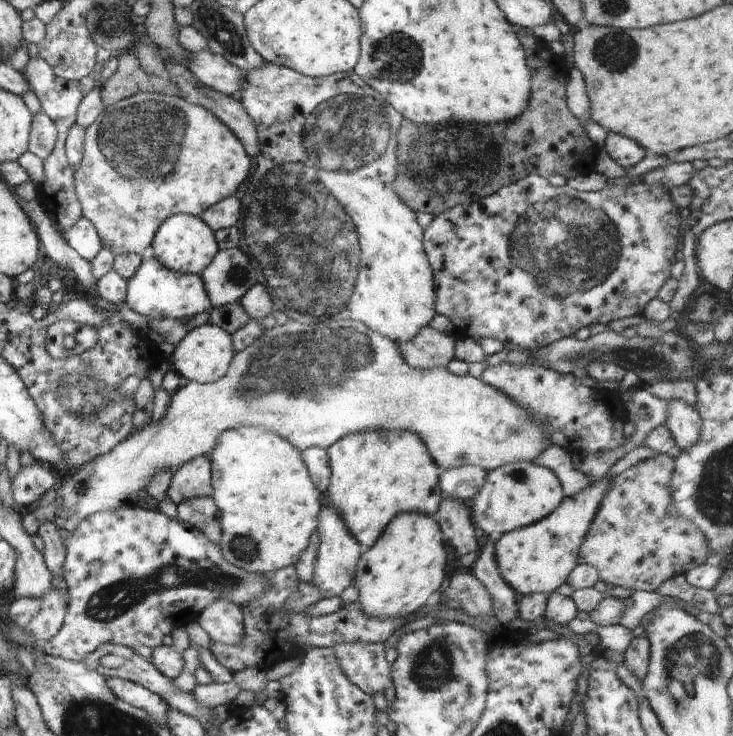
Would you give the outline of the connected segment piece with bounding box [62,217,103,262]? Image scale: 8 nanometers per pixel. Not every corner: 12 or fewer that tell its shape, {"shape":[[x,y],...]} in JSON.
{"shape":[[84,217],[62,236],[89,262],[103,249],[95,226]]}

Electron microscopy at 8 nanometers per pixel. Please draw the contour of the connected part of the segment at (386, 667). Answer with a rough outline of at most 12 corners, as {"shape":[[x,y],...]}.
{"shape":[[385,643],[334,647],[343,673],[374,696],[393,684]]}

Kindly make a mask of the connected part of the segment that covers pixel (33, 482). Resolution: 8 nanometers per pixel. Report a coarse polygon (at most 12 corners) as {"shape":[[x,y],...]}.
{"shape":[[35,462],[11,480],[16,508],[58,486],[58,474]]}

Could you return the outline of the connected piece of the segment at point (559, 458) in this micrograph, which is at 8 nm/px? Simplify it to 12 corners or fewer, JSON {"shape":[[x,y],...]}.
{"shape":[[551,443],[532,460],[554,472],[564,498],[590,484],[568,450]]}

